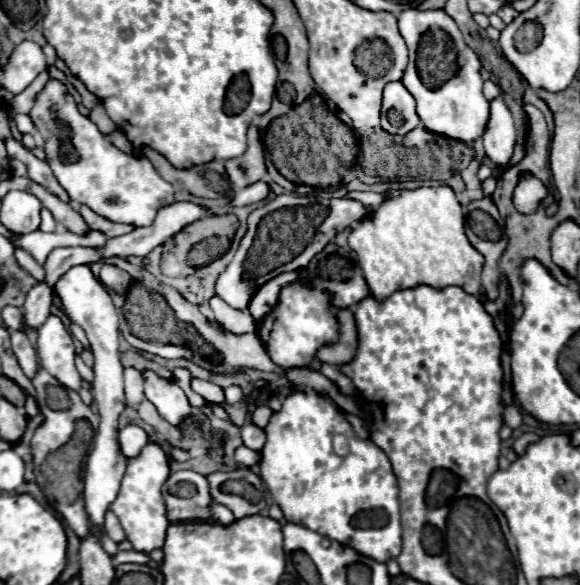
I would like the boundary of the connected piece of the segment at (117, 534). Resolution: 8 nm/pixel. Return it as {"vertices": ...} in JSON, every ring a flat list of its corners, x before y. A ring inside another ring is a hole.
{"vertices":[[108,511,106,523,104,523,104,531,106,531,106,535,108,535,112,541,116,541,116,543,120,543,120,541,126,539,126,533,124,533,122,525,120,525,118,517,116,517,112,511]]}

